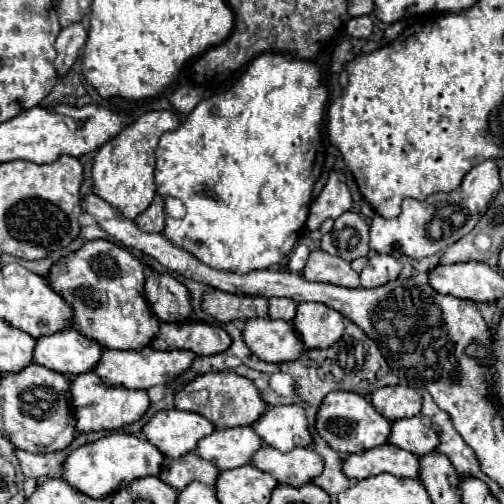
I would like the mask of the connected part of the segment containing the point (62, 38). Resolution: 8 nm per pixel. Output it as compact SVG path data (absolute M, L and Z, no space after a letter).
M72 23L68 27L64 27L56 39L56 59L54 59L54 67L60 75L66 75L68 69L72 67L72 63L78 57L80 47L86 43L86 29L82 23Z

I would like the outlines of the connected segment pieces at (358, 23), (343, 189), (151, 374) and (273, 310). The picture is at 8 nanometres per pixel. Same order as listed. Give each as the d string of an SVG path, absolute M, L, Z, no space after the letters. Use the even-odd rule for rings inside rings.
M354 17L346 23L346 33L356 39L366 39L372 33L370 17Z
M330 169L328 181L326 181L322 193L318 195L318 201L312 203L312 207L310 207L306 227L310 231L316 231L316 229L320 229L320 223L324 219L328 219L328 217L336 219L342 213L350 211L350 205L352 205L352 199L350 199L350 191L346 185L346 175L342 171Z
M150 345L138 349L138 351L112 351L104 349L100 361L96 363L94 373L106 383L106 385L116 385L116 387L126 387L126 389L150 389L154 385L166 385L172 383L182 371L190 367L194 361L192 351L182 351L182 349L172 349L172 351L158 351L152 349Z
M270 297L268 299L268 313L270 313L270 319L292 321L296 315L296 301L286 299L286 297Z

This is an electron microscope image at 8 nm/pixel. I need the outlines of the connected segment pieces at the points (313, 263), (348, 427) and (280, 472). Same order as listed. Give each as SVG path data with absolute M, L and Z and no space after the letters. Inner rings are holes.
M322 249L310 253L308 263L302 273L308 281L332 283L332 285L342 285L342 287L358 287L360 285L360 277L350 267L348 261L344 261L342 257L324 253Z
M332 391L322 399L314 423L318 435L338 453L362 453L388 441L390 421L380 415L370 399L352 391ZM356 425L356 427L354 427Z
M264 445L252 455L250 463L272 475L278 483L286 483L292 487L310 483L322 471L322 459L308 447L282 453Z

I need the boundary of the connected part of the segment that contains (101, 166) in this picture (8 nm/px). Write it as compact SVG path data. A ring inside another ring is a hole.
M150 111L126 125L114 139L104 143L92 161L92 191L118 209L124 217L136 219L148 209L156 195L154 185L154 149L166 131L178 129L180 121L174 111Z

